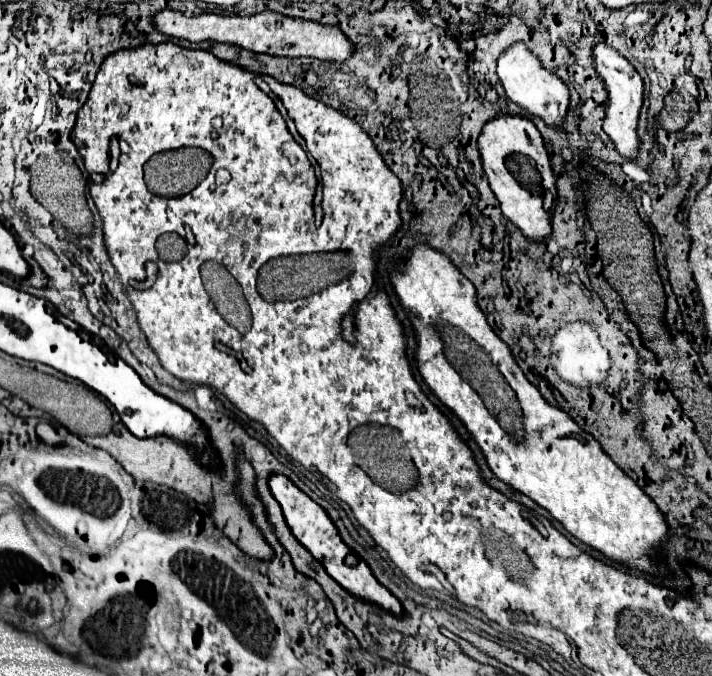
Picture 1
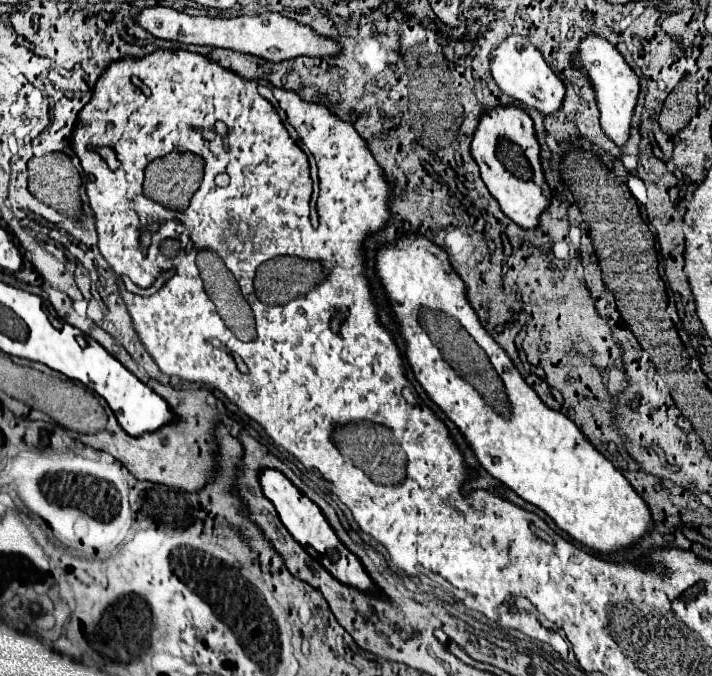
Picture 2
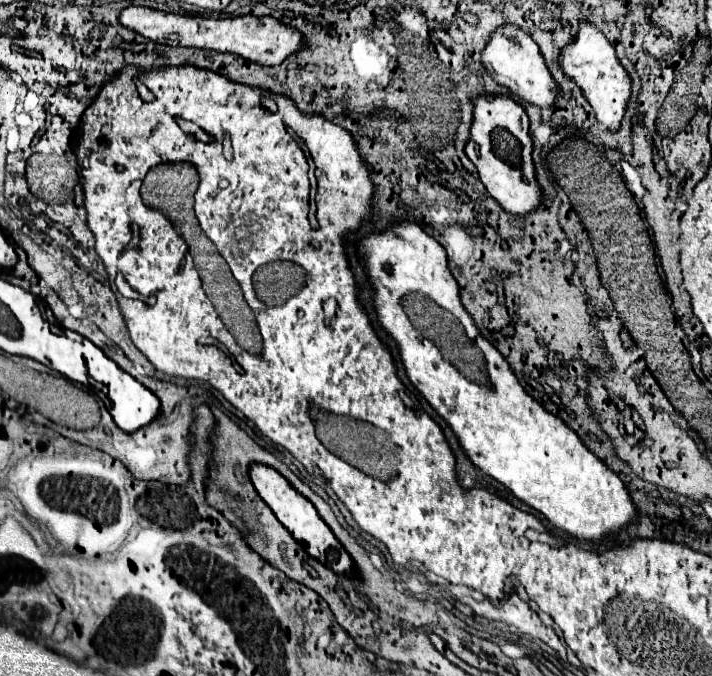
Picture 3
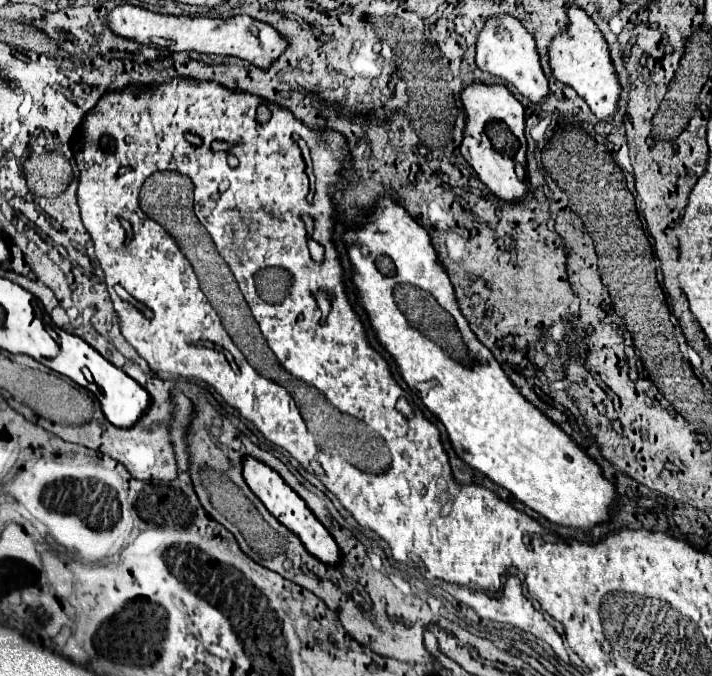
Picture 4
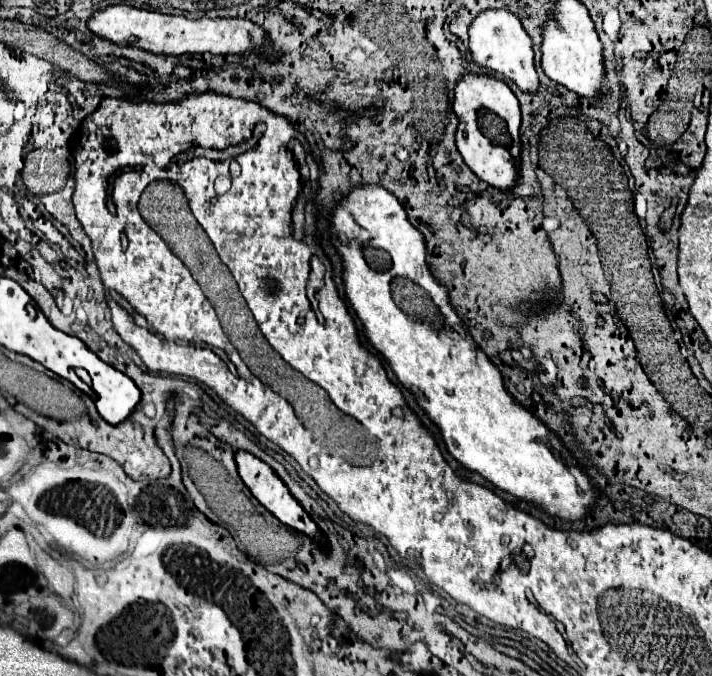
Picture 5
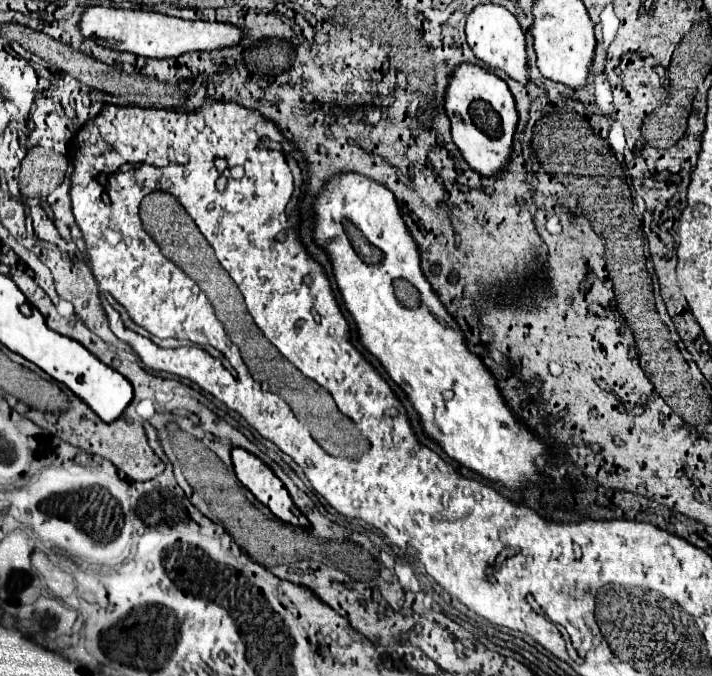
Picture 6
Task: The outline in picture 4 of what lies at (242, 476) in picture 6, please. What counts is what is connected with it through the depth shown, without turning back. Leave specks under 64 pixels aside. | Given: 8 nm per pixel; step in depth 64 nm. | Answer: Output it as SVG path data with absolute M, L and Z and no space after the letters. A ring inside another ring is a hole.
M246 456L244 458L244 468L242 468L242 476L246 480L246 484L250 486L250 490L262 500L262 504L268 508L268 512L282 522L286 528L290 528L294 534L298 534L298 538L304 542L304 546L308 548L310 554L314 554L316 558L320 558L326 564L338 564L340 562L340 550L334 542L334 538L330 536L330 532L316 520L316 516L310 512L310 508L296 496L296 492L292 492L284 480L280 478L280 474L276 474L272 468L268 468L264 462Z

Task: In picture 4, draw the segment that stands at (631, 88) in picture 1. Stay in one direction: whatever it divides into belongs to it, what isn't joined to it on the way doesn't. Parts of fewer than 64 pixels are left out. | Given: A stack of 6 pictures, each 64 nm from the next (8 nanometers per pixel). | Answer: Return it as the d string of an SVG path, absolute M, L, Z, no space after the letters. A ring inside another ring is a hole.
M576 4L568 8L568 28L552 38L548 44L548 64L552 70L552 76L574 88L578 96L582 96L592 112L604 120L616 112L616 102L620 96L620 84L616 78L616 70L612 66L610 54L608 54L608 44L598 30L598 26L590 20L590 16Z

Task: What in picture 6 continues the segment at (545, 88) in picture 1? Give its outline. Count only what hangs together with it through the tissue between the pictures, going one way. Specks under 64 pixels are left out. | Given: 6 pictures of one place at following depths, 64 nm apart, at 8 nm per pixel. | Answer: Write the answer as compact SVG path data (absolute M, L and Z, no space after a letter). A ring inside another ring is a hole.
M482 4L472 8L472 12L466 16L466 38L478 60L486 62L492 70L504 70L510 78L518 80L520 84L528 84L524 32L514 14L510 14L506 8L498 4Z

